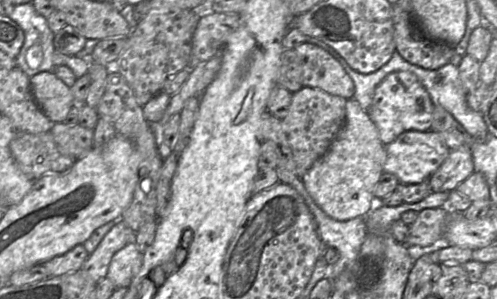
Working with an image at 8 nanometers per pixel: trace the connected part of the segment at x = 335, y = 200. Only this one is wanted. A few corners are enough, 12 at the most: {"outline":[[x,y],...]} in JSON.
{"outline":[[355,99],[301,178],[332,219],[376,205],[386,146]]}

